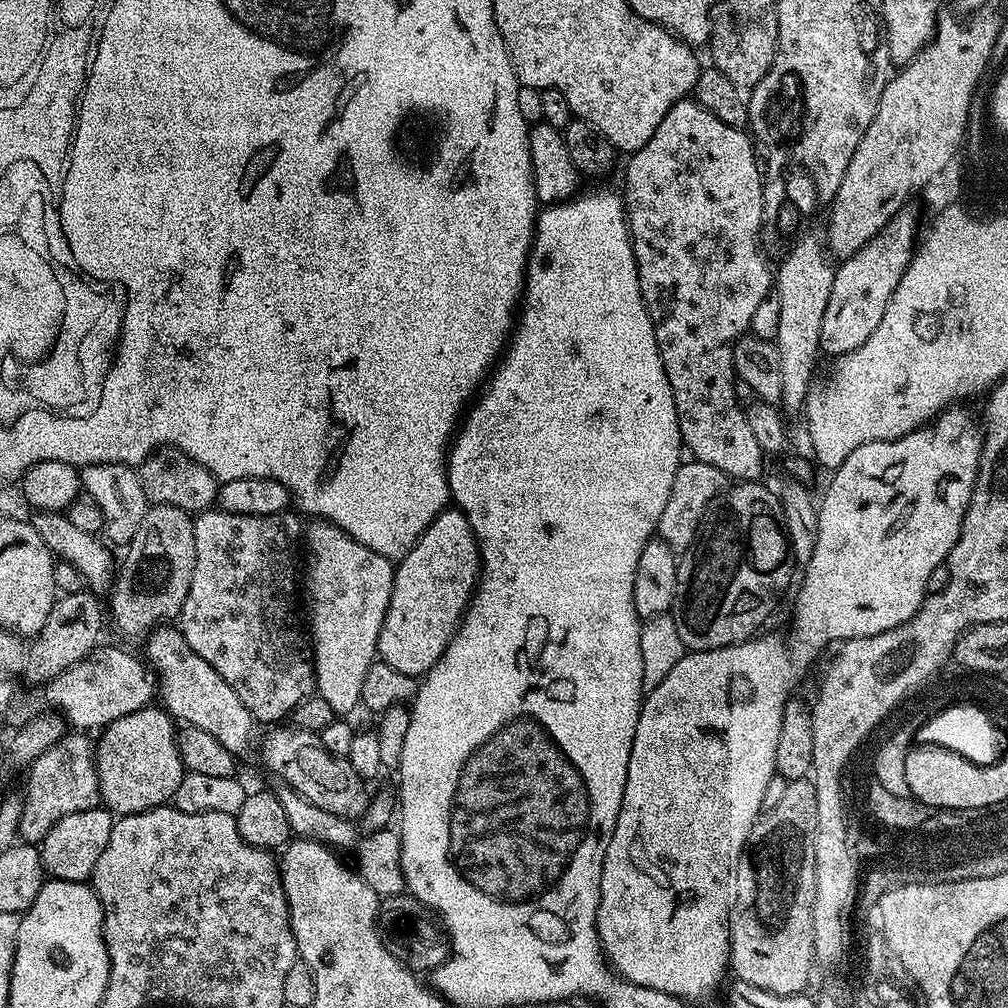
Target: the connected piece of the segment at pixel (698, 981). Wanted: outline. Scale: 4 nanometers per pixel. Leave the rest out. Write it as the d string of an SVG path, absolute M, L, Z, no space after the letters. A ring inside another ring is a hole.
M953 406L944 409L935 420L929 420L927 424L922 425L920 428L915 428L913 432L906 434L902 438L898 438L897 440L875 440L874 442L866 442L862 446L858 446L858 450L854 450L854 454L850 454L846 457L842 462L842 466L831 473L832 481L829 482L828 489L824 492L824 497L819 497L819 512L817 514L818 538L814 545L813 557L810 558L808 564L803 565L802 572L804 572L804 581L801 582L800 589L796 592L796 605L792 608L792 625L789 626L788 633L785 634L784 639L778 636L764 636L765 634L760 634L753 639L743 640L741 644L735 644L734 646L726 646L725 648L719 648L718 650L706 650L705 652L688 652L680 659L678 666L674 666L674 670L670 670L670 674L666 674L666 678L662 678L662 682L658 682L658 686L654 686L654 690L643 697L640 705L640 713L638 714L638 726L634 730L634 742L632 743L632 749L630 750L630 766L626 770L626 790L622 794L622 806L618 810L618 822L614 826L614 834L610 838L610 846L606 846L606 858L604 859L604 865L602 866L600 905L596 911L596 932L600 936L600 947L609 965L611 965L623 979L628 980L632 984L637 984L638 986L646 986L650 990L663 990L665 994L674 994L685 1002L700 1000L703 996L710 995L711 992L719 986L720 979L724 976L724 971L727 973L730 968L730 934L728 933L728 919L732 913L734 902L738 898L738 862L740 861L740 855L742 854L744 843L750 834L750 830L765 811L762 806L762 798L766 794L766 786L769 784L770 778L776 775L778 733L782 731L782 710L786 706L788 699L795 693L792 691L795 690L796 683L807 674L808 667L819 658L820 648L824 647L830 640L843 642L851 640L854 636L866 638L867 636L873 636L874 634L882 634L886 630L894 630L898 626L902 626L902 622L914 618L914 614L917 610L924 605L924 597L929 595L928 583L930 582L930 574L934 574L934 570L938 570L938 566L947 561L950 550L956 545L958 538L960 537L964 515L966 514L968 503L972 497L972 491L976 485L976 475L980 469L980 451L982 450L983 445L984 434L981 421L977 419L977 417L975 420L975 418L964 409L964 406Z

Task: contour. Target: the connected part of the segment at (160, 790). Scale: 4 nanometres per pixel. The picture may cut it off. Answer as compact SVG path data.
M149 706L134 714L126 714L126 718L118 718L114 722L110 722L108 727L99 733L99 736L94 747L96 773L100 783L100 798L103 807L117 817L122 817L135 812L145 812L151 808L165 807L173 799L179 784L183 782L186 769L180 757L177 725L163 707Z

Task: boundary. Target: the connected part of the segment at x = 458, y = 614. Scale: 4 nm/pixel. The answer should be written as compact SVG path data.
M455 506L445 508L436 515L434 522L418 538L416 545L395 565L396 577L392 583L390 606L376 639L379 659L394 666L394 670L417 678L429 672L438 658L442 658L446 646L456 635L456 630L464 619L464 613L468 611L468 605L472 603L481 567L480 543L476 541L466 514Z

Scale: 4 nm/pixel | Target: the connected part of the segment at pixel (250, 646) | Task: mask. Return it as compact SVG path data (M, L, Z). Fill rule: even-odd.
M285 510L269 516L251 516L201 511L192 521L196 555L194 578L178 617L180 633L190 642L190 650L210 662L210 666L226 678L230 690L242 698L252 717L267 726L287 721L292 711L316 692L310 644L302 624L300 629L296 621L296 547L302 544L301 517L290 513Z

